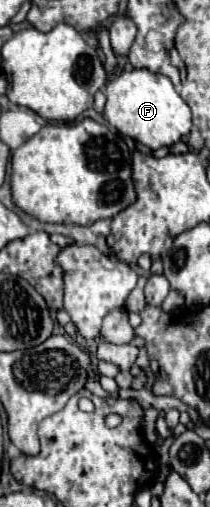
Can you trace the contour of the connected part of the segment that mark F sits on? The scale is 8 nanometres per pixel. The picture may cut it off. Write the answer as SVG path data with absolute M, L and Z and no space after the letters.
M142 68L120 72L106 84L106 108L104 118L110 126L118 128L120 134L134 138L136 142L158 150L160 146L172 146L182 140L192 128L190 108L174 90L172 82L162 74L152 74Z

